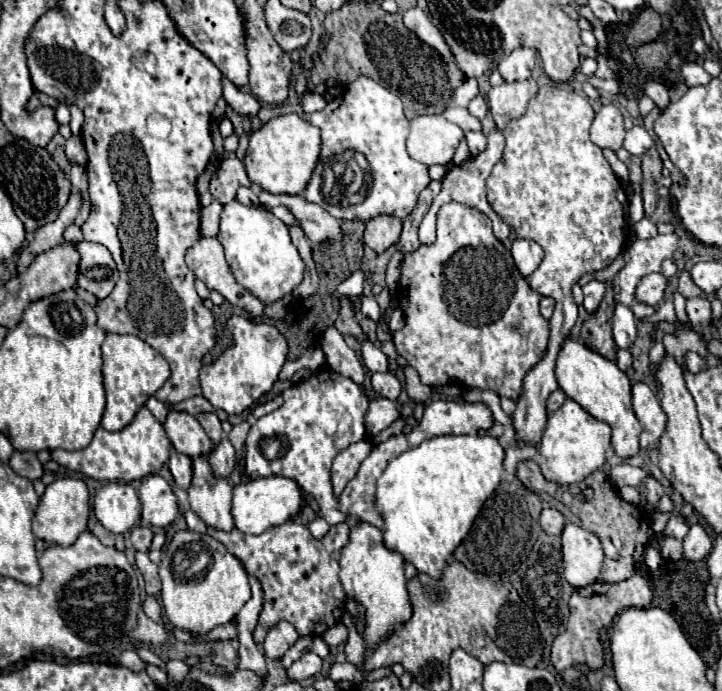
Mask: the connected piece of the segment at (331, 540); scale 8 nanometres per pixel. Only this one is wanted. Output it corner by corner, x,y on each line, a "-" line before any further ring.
292,520
272,526
266,532
252,536
244,532
216,532
210,528
212,538
222,542
232,552
246,572
262,582
264,608
254,630
256,644
262,644
266,632
280,620
290,622
300,636
322,636
328,628
336,626
344,616
344,590
338,580
340,550
350,542
350,524
342,522
330,528
324,538
314,538
304,524

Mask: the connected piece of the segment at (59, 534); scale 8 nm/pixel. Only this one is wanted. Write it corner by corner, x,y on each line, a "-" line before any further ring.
58,478
50,486
46,486
46,492
40,498
36,514
32,518
32,532
46,544
72,546
76,538
82,532
86,532
88,516
90,516
90,494
86,484
76,478

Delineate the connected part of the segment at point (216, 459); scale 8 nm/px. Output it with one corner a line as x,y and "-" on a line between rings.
222,440
220,444
216,444
216,448
210,452
208,462
212,466
212,474
216,478
230,478
234,464
236,464
236,456
234,456
234,448
228,440

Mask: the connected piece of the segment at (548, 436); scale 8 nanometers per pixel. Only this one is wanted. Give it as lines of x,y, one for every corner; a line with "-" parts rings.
566,400
546,422
542,438
538,442
538,452
542,456
540,472
546,480
558,484
574,484
584,480
588,474
604,464
606,450
610,448
610,428
606,422
590,416
578,402

